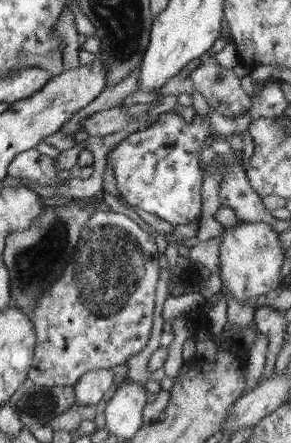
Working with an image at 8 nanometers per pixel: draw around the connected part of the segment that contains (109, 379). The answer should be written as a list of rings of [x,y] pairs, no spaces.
[[[113,369],[88,371],[73,385],[75,401],[80,404],[97,404],[114,383]]]

